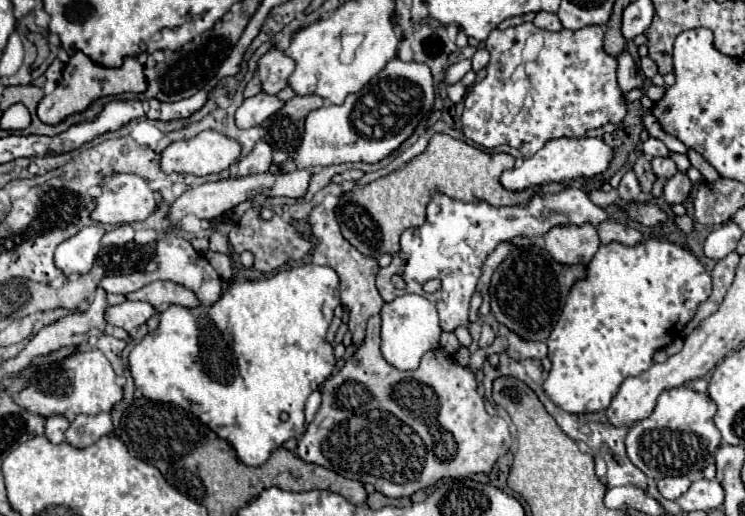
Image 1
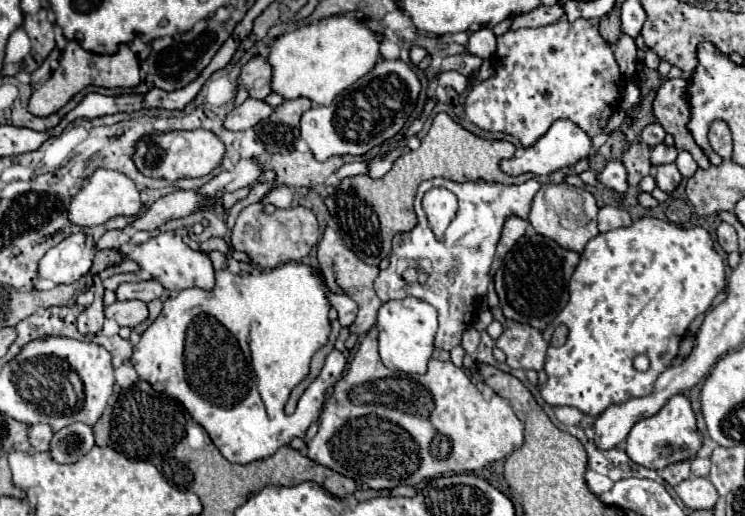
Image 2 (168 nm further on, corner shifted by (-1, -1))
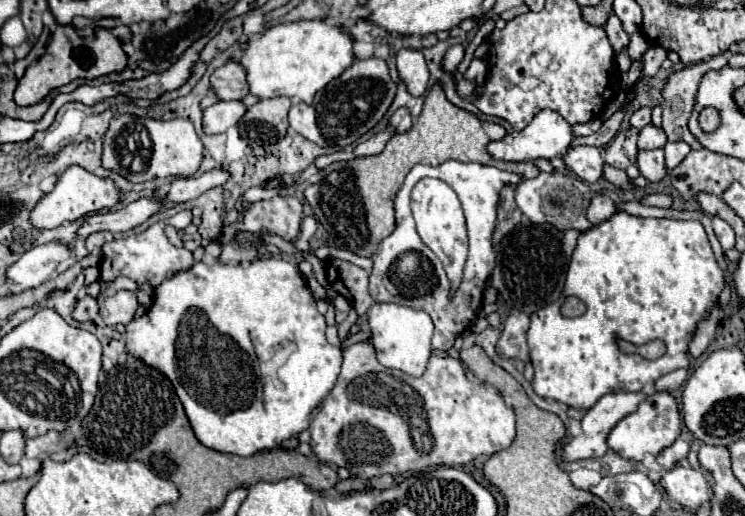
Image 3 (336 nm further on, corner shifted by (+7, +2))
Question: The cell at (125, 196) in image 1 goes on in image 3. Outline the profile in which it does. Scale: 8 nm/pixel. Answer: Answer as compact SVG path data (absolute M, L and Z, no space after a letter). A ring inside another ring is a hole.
M70 166L66 168L58 180L56 180L56 186L52 192L44 194L40 198L40 202L32 208L32 224L38 228L38 230L44 230L44 228L56 228L60 226L64 220L72 222L72 220L78 220L78 218L84 218L86 214L90 212L100 212L100 210L110 210L114 204L120 202L120 196L118 196L118 188L114 186L112 180L104 180L104 178L98 178L94 174L90 174L88 170L80 168L80 166Z

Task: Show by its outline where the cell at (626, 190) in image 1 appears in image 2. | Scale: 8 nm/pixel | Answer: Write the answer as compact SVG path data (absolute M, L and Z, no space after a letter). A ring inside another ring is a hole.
M610 161L610 163L604 167L604 171L600 171L598 179L602 181L604 187L614 189L614 191L618 191L618 193L626 193L626 191L628 191L626 175L628 175L628 173L626 173L626 169L624 169L624 165L622 165L620 161Z

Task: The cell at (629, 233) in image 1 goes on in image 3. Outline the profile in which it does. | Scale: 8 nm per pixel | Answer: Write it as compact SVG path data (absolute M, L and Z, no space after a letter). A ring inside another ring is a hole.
M596 194L586 210L586 218L592 222L592 224L600 224L604 220L608 220L612 214L616 212L616 206L614 202L606 196L606 194Z

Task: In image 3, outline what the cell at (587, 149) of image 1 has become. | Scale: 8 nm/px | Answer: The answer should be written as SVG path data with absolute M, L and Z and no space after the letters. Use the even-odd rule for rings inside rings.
M542 110L540 114L536 114L536 118L532 118L532 122L524 130L512 134L512 142L494 140L488 144L488 152L498 160L512 160L512 162L530 162L536 158L550 160L554 156L562 156L570 146L572 138L574 138L572 126L564 118L560 118L560 114L556 114L554 110Z

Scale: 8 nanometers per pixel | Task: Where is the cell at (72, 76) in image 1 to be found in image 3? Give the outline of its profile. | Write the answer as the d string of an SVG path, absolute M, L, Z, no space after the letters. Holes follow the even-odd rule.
M56 26L50 42L46 44L44 56L40 56L34 64L30 64L20 78L14 102L18 106L30 106L40 102L50 90L64 86L76 78L98 78L110 72L120 72L126 68L126 52L122 50L122 44L116 36L112 36L106 28L96 28L92 36L80 36L74 26Z

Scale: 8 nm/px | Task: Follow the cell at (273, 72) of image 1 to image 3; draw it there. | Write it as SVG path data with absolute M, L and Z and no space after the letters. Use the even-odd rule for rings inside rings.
M226 62L210 76L210 88L218 100L240 100L248 94L246 72L238 62Z

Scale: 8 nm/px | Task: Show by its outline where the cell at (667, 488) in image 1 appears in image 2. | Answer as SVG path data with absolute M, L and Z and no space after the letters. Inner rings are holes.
M686 461L684 463L674 463L674 465L668 465L666 469L658 471L658 473L666 483L670 483L674 487L680 481L686 481L690 477L690 463L686 463Z

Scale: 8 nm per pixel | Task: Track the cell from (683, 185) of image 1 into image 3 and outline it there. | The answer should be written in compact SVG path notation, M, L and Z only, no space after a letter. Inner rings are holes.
M656 148L656 150L640 150L638 152L638 158L636 158L636 164L638 164L640 174L646 180L650 180L650 182L662 180L664 174L666 174L664 150L662 148Z

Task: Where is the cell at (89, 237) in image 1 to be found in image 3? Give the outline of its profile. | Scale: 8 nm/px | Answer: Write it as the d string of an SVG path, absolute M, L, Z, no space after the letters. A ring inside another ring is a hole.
M50 242L44 246L34 246L24 252L6 270L6 292L14 294L40 286L50 274L56 274L64 264L72 262L70 248L60 242Z

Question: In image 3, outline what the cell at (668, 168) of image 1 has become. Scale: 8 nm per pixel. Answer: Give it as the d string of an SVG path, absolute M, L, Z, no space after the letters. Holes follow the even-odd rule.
M654 124L644 126L644 130L640 130L640 138L638 138L638 148L640 150L652 150L652 148L664 148L664 144L668 142L666 134L662 128L656 128Z

